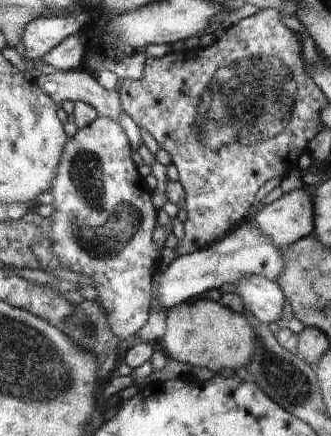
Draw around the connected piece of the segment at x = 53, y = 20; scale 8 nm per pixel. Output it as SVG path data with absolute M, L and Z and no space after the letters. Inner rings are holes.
M65 16L37 17L23 31L22 42L25 56L41 60L45 53L50 53L57 45L75 34L80 34L85 27L75 18Z

